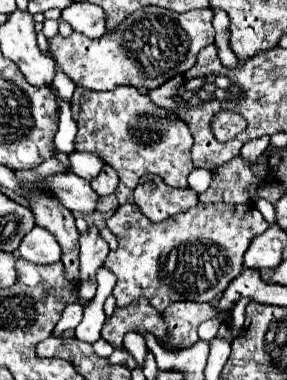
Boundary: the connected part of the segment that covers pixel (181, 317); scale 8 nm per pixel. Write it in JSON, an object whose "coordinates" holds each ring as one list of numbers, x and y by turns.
{"coordinates":[[175,302,167,306,167,310,163,312,163,322,167,326,167,342,161,346,169,352,191,348,193,342,199,340,197,326,213,316,215,310,211,310,211,304]]}

